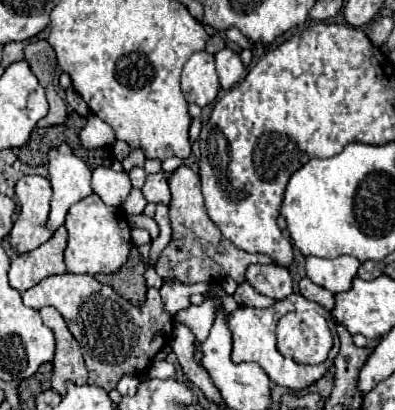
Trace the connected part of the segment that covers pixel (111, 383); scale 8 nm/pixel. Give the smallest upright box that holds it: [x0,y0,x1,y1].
[23,275,173,393]

